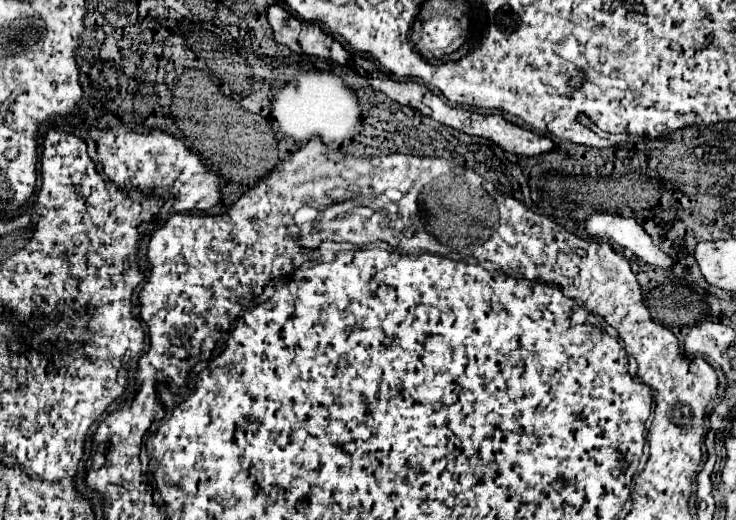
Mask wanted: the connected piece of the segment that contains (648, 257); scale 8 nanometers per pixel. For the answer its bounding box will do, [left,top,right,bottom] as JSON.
[585,214,673,270]

